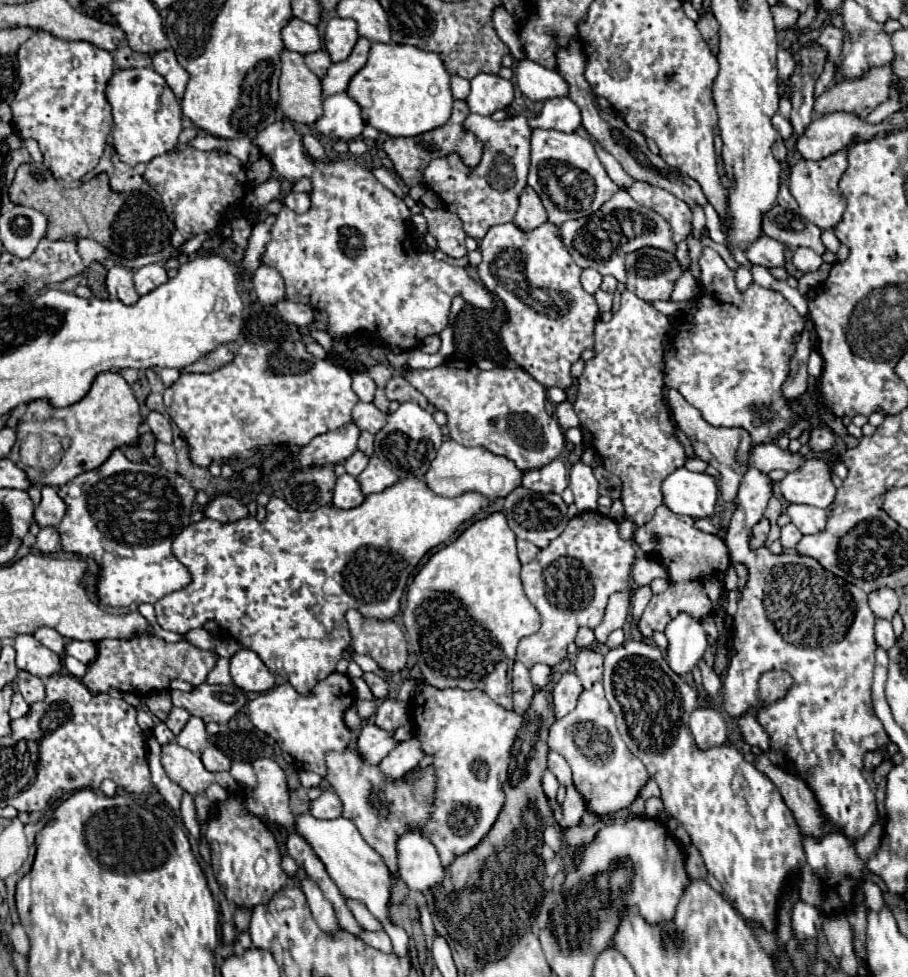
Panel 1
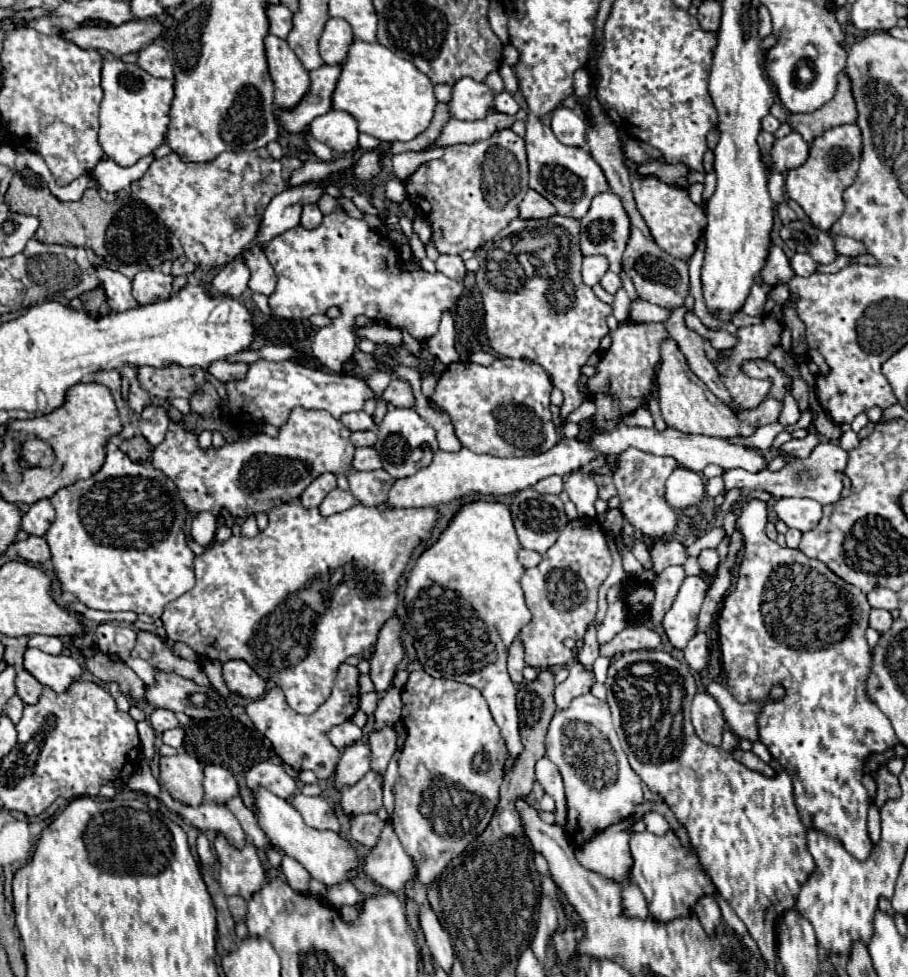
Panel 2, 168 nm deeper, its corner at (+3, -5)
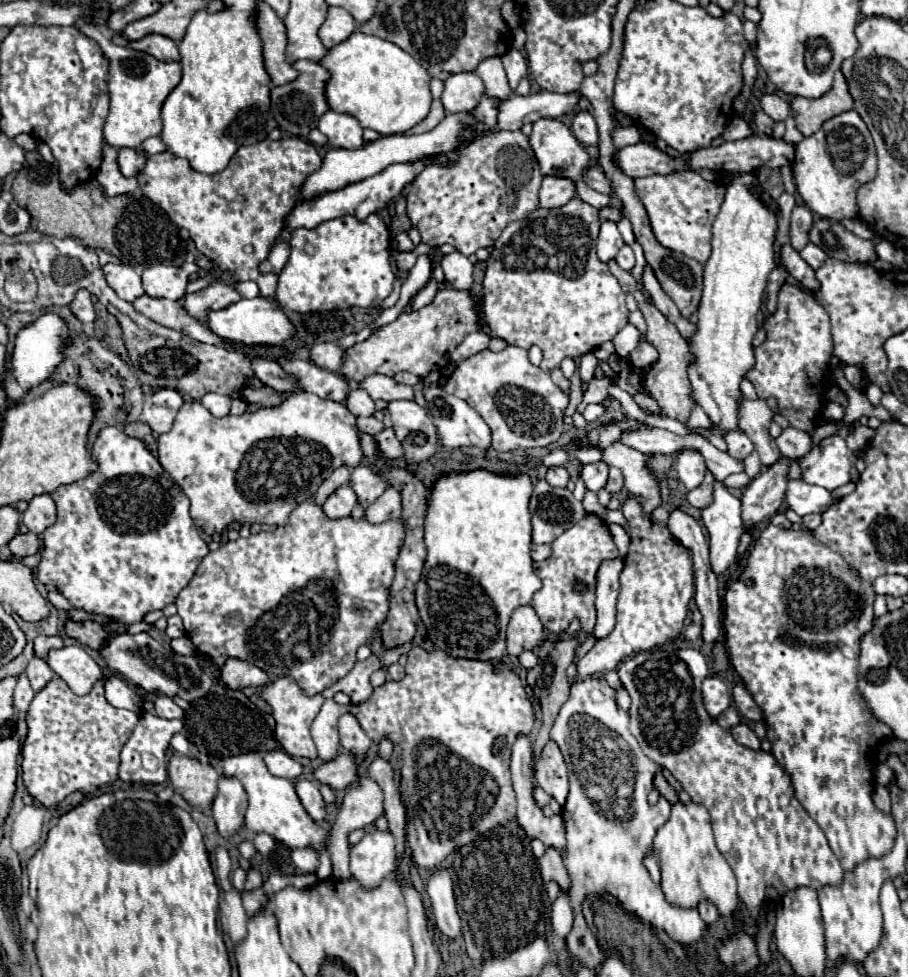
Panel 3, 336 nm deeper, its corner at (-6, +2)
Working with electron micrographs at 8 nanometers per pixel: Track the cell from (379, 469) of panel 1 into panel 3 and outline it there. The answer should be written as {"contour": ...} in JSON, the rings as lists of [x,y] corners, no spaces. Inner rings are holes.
{"contour":[[[360,464],[352,470],[352,488],[358,496],[358,500],[362,502],[362,506],[370,506],[376,498],[382,496],[382,492],[386,490],[386,482],[382,478],[380,472],[372,470],[368,464]]]}

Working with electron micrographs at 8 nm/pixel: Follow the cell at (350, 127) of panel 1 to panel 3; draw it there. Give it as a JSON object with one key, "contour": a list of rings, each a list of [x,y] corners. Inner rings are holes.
{"contour":[[[328,110],[318,122],[318,130],[322,134],[326,134],[330,144],[336,146],[336,148],[356,150],[356,148],[360,148],[364,144],[362,126],[350,114],[340,114],[340,112]]]}

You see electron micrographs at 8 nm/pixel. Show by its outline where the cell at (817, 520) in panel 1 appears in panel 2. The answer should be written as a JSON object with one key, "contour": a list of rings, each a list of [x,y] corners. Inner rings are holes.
{"contour":[[[777,499],[775,501],[777,517],[787,525],[799,531],[813,529],[821,519],[821,505],[815,499]]]}

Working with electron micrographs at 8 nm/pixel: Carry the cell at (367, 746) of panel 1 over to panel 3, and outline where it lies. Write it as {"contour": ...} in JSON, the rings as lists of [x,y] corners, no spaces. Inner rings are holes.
{"contour":[[[342,752],[334,760],[324,762],[314,772],[314,776],[316,776],[318,782],[328,784],[334,790],[344,790],[344,788],[348,788],[350,784],[354,784],[358,780],[358,770],[360,770],[360,764],[356,762],[354,754]]]}

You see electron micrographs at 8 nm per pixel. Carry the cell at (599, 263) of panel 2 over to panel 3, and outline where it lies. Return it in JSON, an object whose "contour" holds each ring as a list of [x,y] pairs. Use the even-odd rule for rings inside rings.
{"contour":[[[602,222],[600,226],[600,236],[598,236],[598,242],[596,242],[596,250],[598,250],[598,258],[602,262],[608,262],[612,258],[616,258],[618,250],[624,246],[622,242],[622,236],[616,228],[616,224],[612,222]]]}

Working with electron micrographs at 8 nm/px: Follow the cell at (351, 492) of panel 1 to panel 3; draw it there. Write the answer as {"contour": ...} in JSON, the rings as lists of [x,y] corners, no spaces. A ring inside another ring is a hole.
{"contour":[[[340,486],[336,492],[330,494],[330,498],[324,502],[324,512],[328,518],[342,518],[352,512],[356,506],[356,492],[352,486]]]}

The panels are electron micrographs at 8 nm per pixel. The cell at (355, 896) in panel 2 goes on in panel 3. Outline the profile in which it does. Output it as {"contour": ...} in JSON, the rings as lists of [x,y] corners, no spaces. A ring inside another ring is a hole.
{"contour":[[[364,776],[358,780],[356,786],[352,786],[342,802],[342,808],[336,816],[336,822],[330,830],[330,840],[328,840],[328,852],[332,856],[334,862],[334,876],[338,880],[352,880],[352,872],[348,866],[348,852],[350,852],[350,844],[348,844],[348,834],[356,828],[364,828],[364,826],[372,826],[374,820],[384,812],[384,794],[382,788],[376,784],[376,780],[372,780],[370,776]]]}

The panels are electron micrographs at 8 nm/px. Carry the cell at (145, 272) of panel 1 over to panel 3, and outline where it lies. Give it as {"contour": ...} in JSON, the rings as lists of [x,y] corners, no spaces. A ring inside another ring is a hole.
{"contour":[[[152,264],[142,274],[142,286],[148,296],[154,298],[182,298],[186,284],[188,284],[188,272],[186,264],[182,266],[166,266],[166,264]]]}

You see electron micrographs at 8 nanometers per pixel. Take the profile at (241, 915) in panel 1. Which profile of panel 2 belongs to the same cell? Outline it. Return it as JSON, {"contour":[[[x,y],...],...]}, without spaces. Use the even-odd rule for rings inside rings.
{"contour":[[[233,895],[233,897],[227,897],[227,905],[229,905],[229,911],[233,915],[235,921],[241,921],[247,913],[247,901],[239,895]]]}

